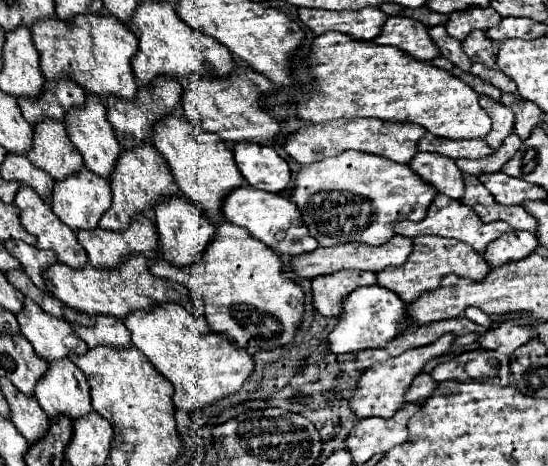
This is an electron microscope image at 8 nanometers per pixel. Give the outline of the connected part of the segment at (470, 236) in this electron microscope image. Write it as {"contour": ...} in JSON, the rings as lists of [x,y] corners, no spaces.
{"contour":[[[437,195],[429,207],[429,213],[423,221],[419,223],[413,223],[413,221],[401,221],[395,225],[395,233],[397,235],[405,235],[405,237],[419,237],[419,235],[441,235],[441,237],[453,237],[457,241],[463,241],[467,243],[469,247],[473,247],[477,253],[483,253],[485,247],[495,241],[497,237],[505,235],[505,233],[513,233],[513,227],[505,221],[491,221],[491,223],[485,223],[477,217],[477,213],[463,205],[461,201],[455,201],[451,197],[445,197],[445,195]]]}

